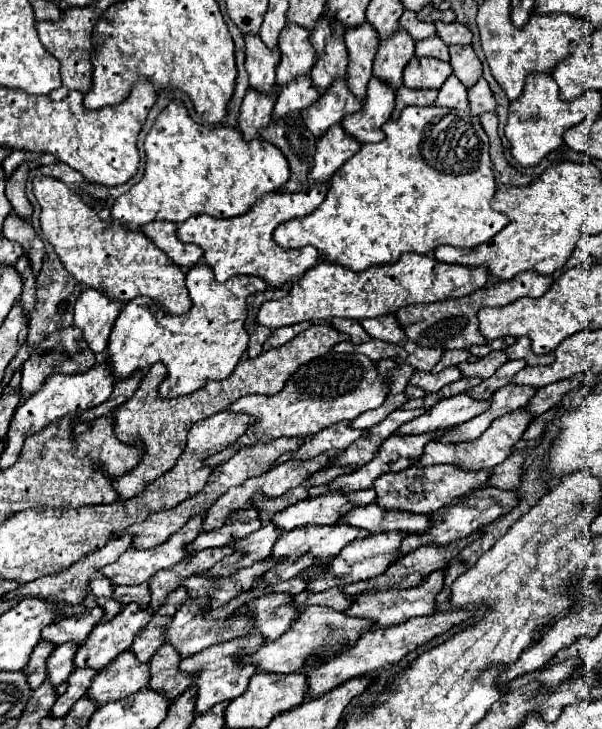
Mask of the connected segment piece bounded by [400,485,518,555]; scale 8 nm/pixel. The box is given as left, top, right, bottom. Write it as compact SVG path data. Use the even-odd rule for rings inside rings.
M486 487L486 489L480 489L472 495L468 495L464 501L452 505L452 507L444 507L444 511L436 511L432 513L432 527L422 533L422 535L410 535L402 547L400 547L400 553L406 555L414 549L418 549L420 545L446 545L446 543L452 543L456 539L464 539L468 537L470 533L482 529L484 525L496 521L498 517L510 513L514 507L518 505L518 493L516 491L504 491L504 489L496 489L496 487Z

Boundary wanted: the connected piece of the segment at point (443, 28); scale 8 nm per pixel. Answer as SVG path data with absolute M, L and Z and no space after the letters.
M436 21L436 29L438 29L438 37L446 45L468 45L472 41L470 29L458 21L452 21L452 23Z

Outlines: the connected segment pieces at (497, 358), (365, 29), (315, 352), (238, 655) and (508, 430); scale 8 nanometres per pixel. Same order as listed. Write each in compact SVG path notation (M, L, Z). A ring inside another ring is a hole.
M492 351L490 355L474 361L474 363L462 363L460 371L464 377L474 377L474 375L482 375L484 379L488 379L500 365L504 365L508 361L506 351Z
M368 21L356 27L346 29L346 47L348 47L348 77L346 83L356 93L356 97L366 95L366 85L372 77L372 65L374 65L374 55L378 51L380 37L376 29Z
M318 323L312 325L310 329L306 329L304 333L296 335L292 341L288 341L286 345L278 347L278 349L270 349L270 351L262 351L258 357L254 359L244 359L236 365L234 373L224 379L224 381L212 381L208 379L206 385L202 389L196 389L190 395L182 395L182 397L174 397L174 399L160 399L158 397L158 387L160 383L166 379L166 365L164 363L154 363L142 377L136 393L132 395L132 399L128 399L122 407L118 407L114 411L116 417L116 425L114 431L122 441L136 441L142 439L146 445L146 455L144 461L140 461L130 473L126 473L124 477L116 479L116 491L122 499L130 499L138 493L142 493L146 489L146 485L150 485L152 481L156 481L162 473L170 471L178 457L182 455L184 447L186 447L186 435L190 431L190 427L202 419L208 419L212 415L216 415L218 411L226 411L236 399L244 397L244 395L272 395L278 393L286 381L296 373L296 369L300 365L310 363L316 357L322 357L324 353L328 353L336 343L346 341L348 337L344 333L340 333L338 329L334 329L330 323Z
M252 635L252 637L244 637L244 639L232 639L226 643L218 643L212 645L204 651L194 653L188 659L182 659L180 669L184 673L196 675L196 685L198 685L198 701L196 701L196 711L204 713L208 709L212 709L216 703L220 701L232 701L236 697L240 697L246 689L248 689L248 681L250 677L256 673L254 665L242 665L240 659L256 653L260 647L264 645L264 637L260 635Z
M524 407L520 411L514 411L512 415L504 415L504 419L496 419L496 423L492 423L492 427L488 427L488 431L484 431L484 435L480 435L474 441L460 441L460 443L438 443L432 441L424 448L424 455L418 461L418 467L429 467L433 465L456 465L464 471L482 471L482 469L492 469L500 463L504 463L504 459L510 457L514 445L522 439L522 433L526 431L526 427L530 425L530 421L534 419L534 415Z

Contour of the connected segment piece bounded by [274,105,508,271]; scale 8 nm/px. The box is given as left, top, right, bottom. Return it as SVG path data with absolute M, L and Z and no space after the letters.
M406 107L400 117L396 121L388 121L384 123L382 127L386 139L380 141L380 143L368 143L368 145L362 145L360 151L348 159L340 171L336 171L330 179L330 191L324 199L324 203L314 209L310 215L306 217L300 217L300 219L290 219L290 221L284 221L282 225L276 227L274 231L274 241L284 247L284 249L300 249L304 245L312 245L316 247L330 263L338 263L338 265L344 265L352 271L364 271L372 265L386 265L386 263L396 263L396 259L400 259L400 255L404 253L420 253L420 255L426 255L430 251L434 251L436 247L440 245L454 245L454 247L476 247L476 245L482 245L486 243L488 239L492 239L500 229L504 229L504 225L508 225L508 219L506 215L494 211L490 207L490 199L494 197L496 193L496 181L494 181L494 175L492 175L492 169L490 169L490 153L488 153L488 135L484 133L478 117L470 115L468 111L458 111L458 109L448 109L448 107Z

